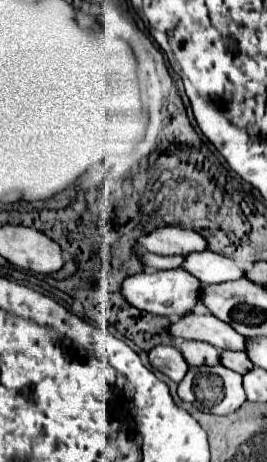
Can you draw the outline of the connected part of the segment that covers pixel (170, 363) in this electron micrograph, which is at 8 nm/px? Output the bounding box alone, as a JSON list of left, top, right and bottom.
[149,345,189,383]

